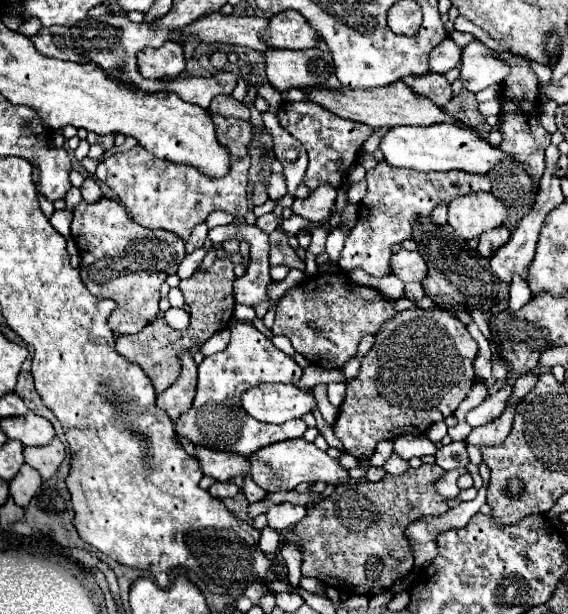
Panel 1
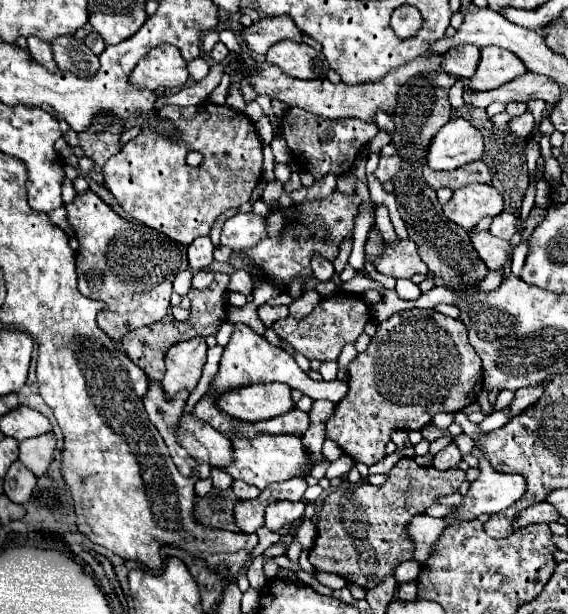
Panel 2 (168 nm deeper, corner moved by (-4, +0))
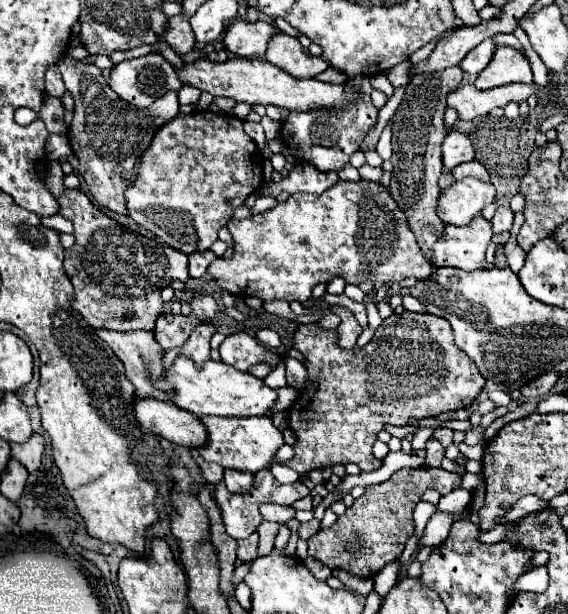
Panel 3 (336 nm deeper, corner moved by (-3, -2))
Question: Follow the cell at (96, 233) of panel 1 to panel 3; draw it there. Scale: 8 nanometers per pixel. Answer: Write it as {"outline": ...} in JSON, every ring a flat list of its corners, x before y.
{"outline":[[65,188,61,196,55,196,55,200,59,204,59,214,63,218,67,218,69,222,73,222,75,244,69,250,65,250,65,262,63,262,65,272,73,284,71,306,93,328,109,328,109,330,117,330,117,332,153,330,159,312,163,312,161,290,165,286,169,286,175,278,189,278,187,256,117,224,115,220,105,216,101,210,97,210,81,190]]}

